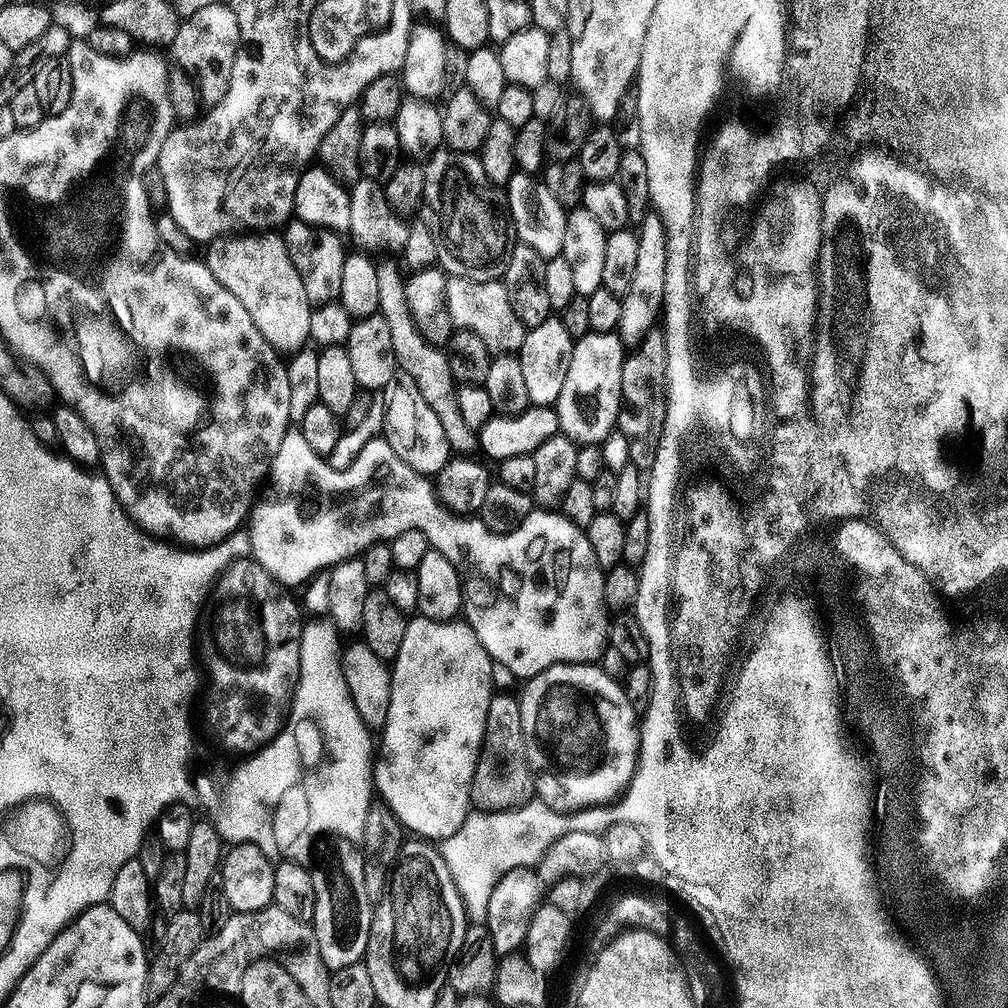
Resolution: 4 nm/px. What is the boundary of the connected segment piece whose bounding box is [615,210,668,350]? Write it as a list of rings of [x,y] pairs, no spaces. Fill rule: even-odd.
[[[655,210],[649,211],[642,218],[635,235],[638,244],[638,258],[635,259],[634,276],[630,281],[630,286],[620,296],[621,314],[615,329],[620,341],[628,350],[640,344],[645,334],[661,319],[664,306],[664,283],[666,282],[666,258],[668,257],[666,226]]]

